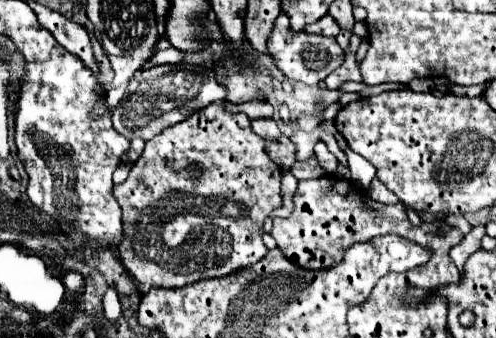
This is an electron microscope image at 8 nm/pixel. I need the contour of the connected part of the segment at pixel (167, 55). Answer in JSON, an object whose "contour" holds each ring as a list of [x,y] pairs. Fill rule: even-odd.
{"contour":[[[160,47],[160,55],[158,57],[152,57],[152,59],[148,59],[148,65],[176,65],[176,63],[180,63],[184,59],[184,53],[182,51],[178,51],[178,49],[174,49],[174,47]]]}

